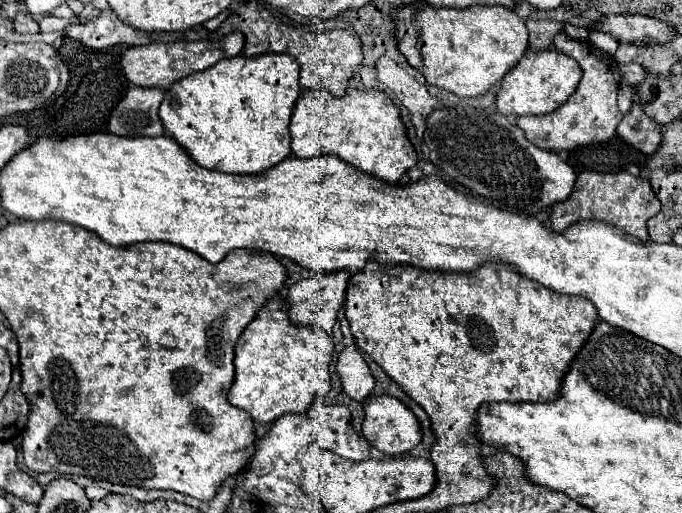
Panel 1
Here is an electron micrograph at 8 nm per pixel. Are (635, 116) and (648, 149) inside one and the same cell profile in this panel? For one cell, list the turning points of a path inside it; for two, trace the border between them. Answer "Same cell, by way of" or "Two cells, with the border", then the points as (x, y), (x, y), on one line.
Same cell, by way of (624, 124)

